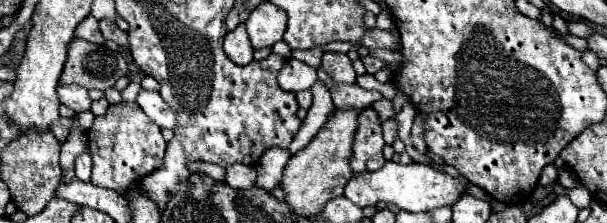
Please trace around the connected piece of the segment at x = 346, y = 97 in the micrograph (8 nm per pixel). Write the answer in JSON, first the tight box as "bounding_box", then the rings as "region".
{"bounding_box":[317,67,381,109],"region":[[[319,67],[317,73],[319,73],[319,79],[325,83],[325,87],[329,89],[337,109],[365,109],[371,103],[375,103],[377,99],[381,99],[379,91],[361,89],[357,83],[353,83],[353,85],[333,85],[331,77],[325,73],[323,67]]]}

